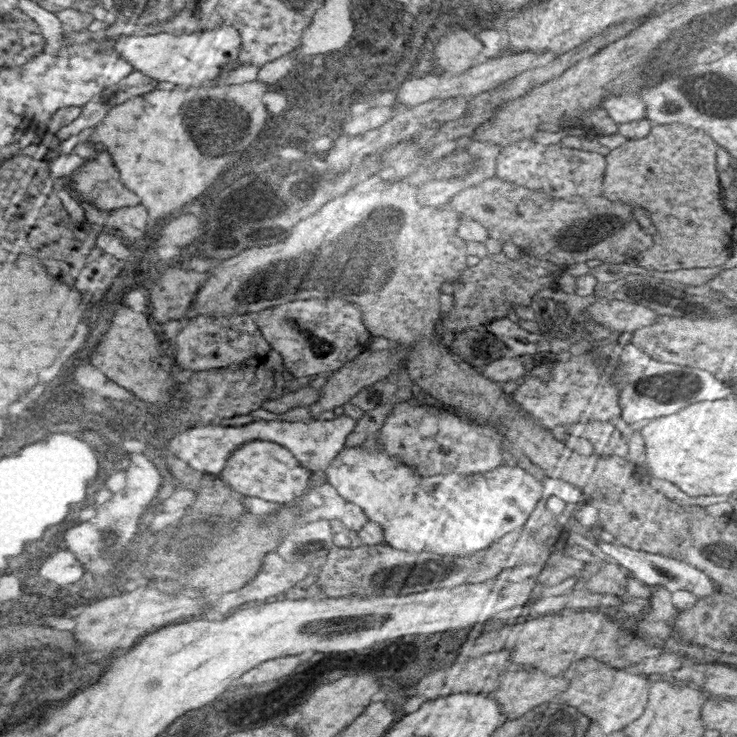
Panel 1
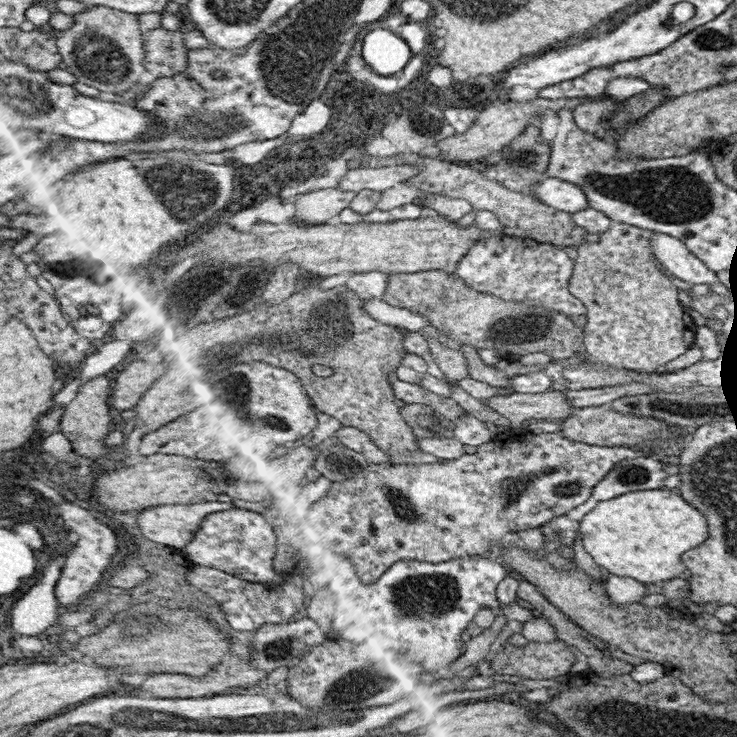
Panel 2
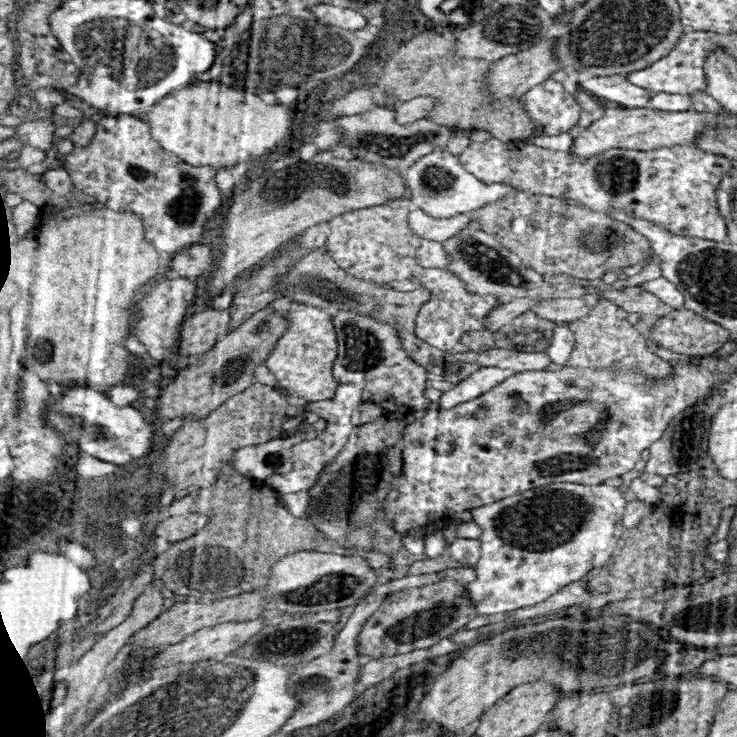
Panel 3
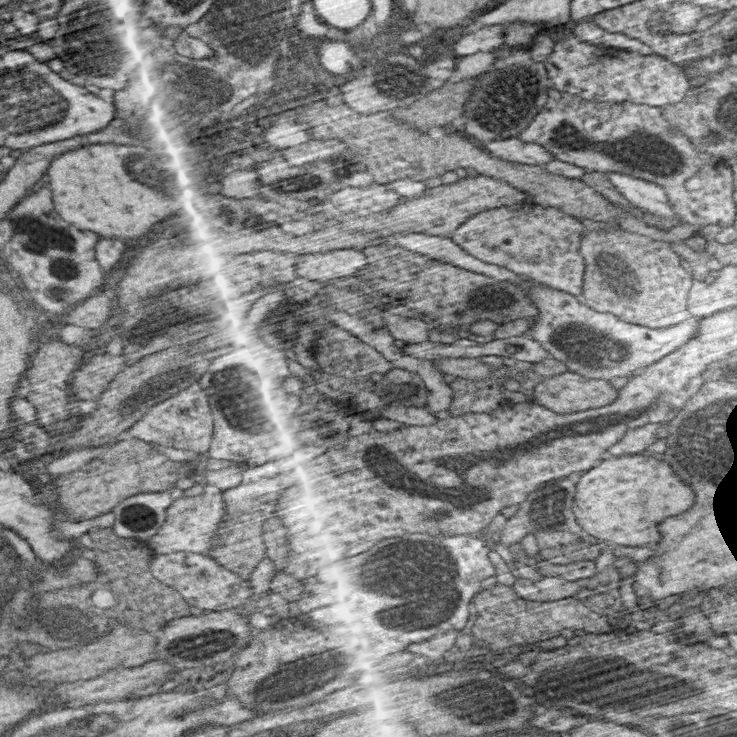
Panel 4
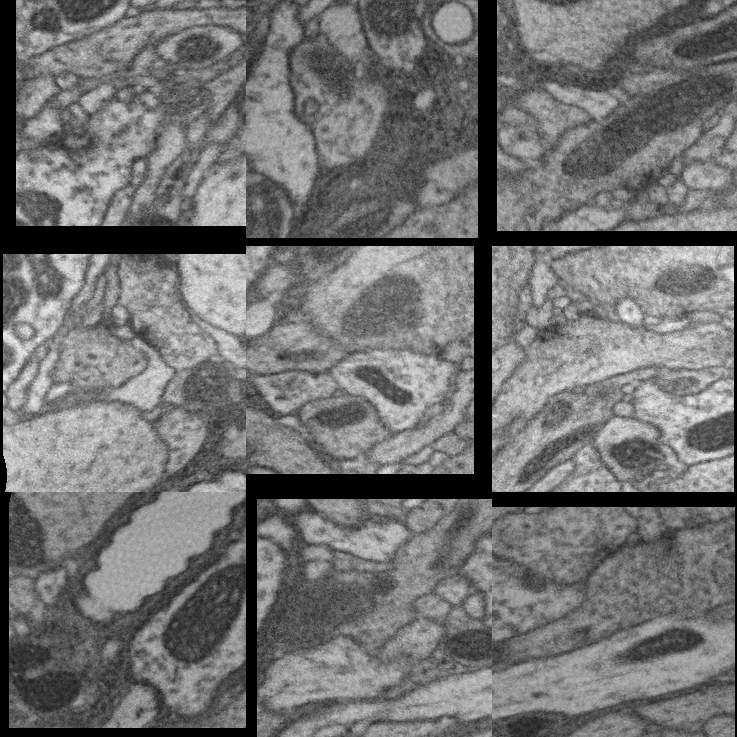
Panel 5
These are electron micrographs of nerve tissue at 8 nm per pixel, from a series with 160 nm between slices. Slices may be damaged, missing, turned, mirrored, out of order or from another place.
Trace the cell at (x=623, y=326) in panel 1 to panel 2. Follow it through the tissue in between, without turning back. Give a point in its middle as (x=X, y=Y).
(x=517, y=407)

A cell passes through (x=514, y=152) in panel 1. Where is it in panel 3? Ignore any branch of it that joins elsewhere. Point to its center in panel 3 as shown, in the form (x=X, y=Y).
(x=674, y=186)

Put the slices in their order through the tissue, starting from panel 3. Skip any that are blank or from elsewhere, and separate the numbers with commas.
3, 4, 2, 1, 5

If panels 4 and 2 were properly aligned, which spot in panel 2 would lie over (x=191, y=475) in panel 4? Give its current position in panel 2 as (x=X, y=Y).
(x=207, y=488)

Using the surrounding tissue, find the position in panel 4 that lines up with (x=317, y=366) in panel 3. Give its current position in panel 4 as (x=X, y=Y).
(x=183, y=425)

